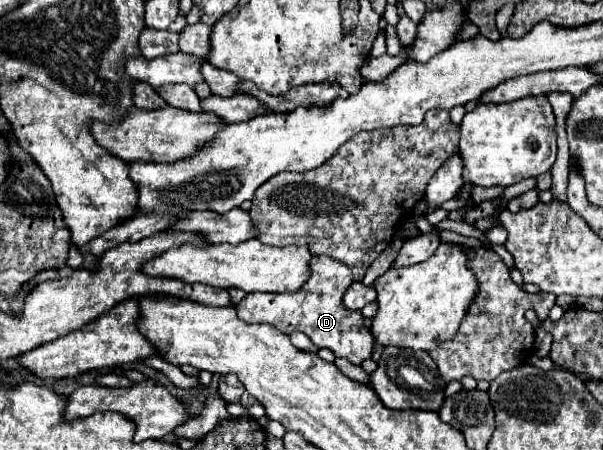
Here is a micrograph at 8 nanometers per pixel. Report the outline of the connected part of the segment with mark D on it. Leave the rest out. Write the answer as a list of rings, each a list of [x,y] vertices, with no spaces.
[[[315,255],[311,259],[311,279],[295,293],[249,293],[235,309],[245,323],[269,323],[283,333],[301,331],[319,349],[327,347],[335,357],[345,357],[355,365],[361,365],[371,357],[373,335],[363,325],[359,311],[347,311],[343,307],[343,293],[353,283],[351,269],[333,257]]]

